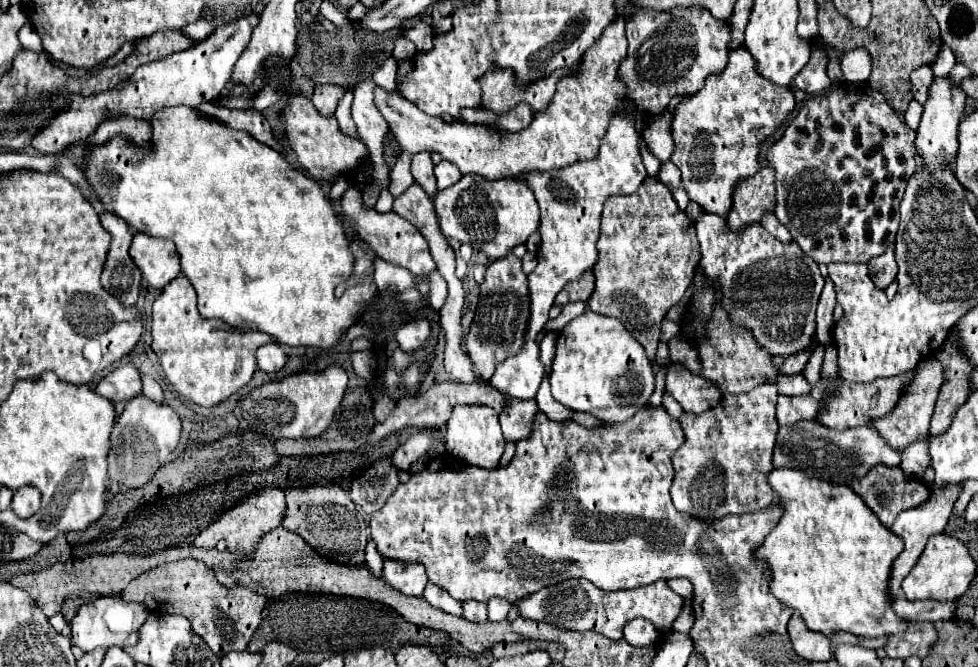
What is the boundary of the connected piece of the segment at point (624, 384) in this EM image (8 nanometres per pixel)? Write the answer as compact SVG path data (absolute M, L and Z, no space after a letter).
M585 311L559 331L549 379L551 393L561 405L591 413L605 425L633 417L647 405L655 389L655 375L639 341L627 333L621 321L595 311Z

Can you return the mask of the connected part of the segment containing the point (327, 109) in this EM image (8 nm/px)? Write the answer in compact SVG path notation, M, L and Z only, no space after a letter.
M317 83L313 89L313 105L319 109L319 113L323 115L333 115L335 107L339 103L339 99L343 97L345 89L341 85L331 85L331 83Z

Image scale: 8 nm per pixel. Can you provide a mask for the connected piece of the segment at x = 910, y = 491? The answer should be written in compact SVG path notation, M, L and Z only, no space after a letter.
M881 463L875 465L875 467L871 467L865 477L861 477L861 479L851 479L847 485L849 485L857 495L863 497L863 501L869 505L869 509L879 517L879 521L881 521L885 527L891 527L893 521L895 521L895 517L897 517L901 511L921 505L921 503L927 501L929 495L931 495L931 489L929 489L923 481L919 481L919 479L915 479L915 477L907 477L901 467L887 467L887 465L881 465Z

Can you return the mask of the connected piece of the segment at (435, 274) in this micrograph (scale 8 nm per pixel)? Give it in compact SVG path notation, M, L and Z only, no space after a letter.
M437 269L431 271L428 278L430 284L429 304L433 309L439 311L448 295L447 283Z

